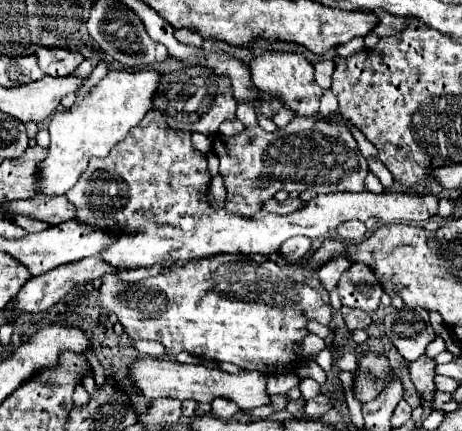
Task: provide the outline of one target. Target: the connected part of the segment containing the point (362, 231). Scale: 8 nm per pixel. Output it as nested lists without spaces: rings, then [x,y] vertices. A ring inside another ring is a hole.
[[[348,220],[346,224],[340,224],[336,228],[338,236],[342,240],[352,240],[352,242],[362,242],[366,236],[366,224],[360,220]]]

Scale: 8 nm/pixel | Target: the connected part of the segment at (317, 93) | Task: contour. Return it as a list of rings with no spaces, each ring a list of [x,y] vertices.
[[[264,50],[260,54],[260,58],[252,58],[248,66],[250,66],[250,72],[252,72],[254,84],[264,92],[272,92],[272,94],[280,96],[282,102],[286,102],[286,106],[290,106],[298,116],[312,116],[312,114],[318,112],[322,88],[316,84],[314,68],[304,58],[304,54]]]

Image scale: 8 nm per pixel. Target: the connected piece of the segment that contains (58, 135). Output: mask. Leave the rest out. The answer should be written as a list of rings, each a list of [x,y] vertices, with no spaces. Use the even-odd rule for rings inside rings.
[[[108,72],[86,96],[78,96],[72,108],[58,110],[50,120],[52,142],[48,146],[48,156],[36,166],[38,196],[62,196],[70,186],[76,184],[78,176],[84,172],[90,156],[108,156],[114,144],[126,138],[128,130],[134,128],[142,114],[152,108],[152,94],[160,74],[148,72]]]

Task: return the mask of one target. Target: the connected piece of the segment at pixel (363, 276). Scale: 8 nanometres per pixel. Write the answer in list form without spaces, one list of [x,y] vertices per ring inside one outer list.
[[[352,264],[338,282],[338,294],[344,306],[360,308],[364,312],[374,312],[380,304],[382,286],[370,274],[370,268],[364,264]]]

